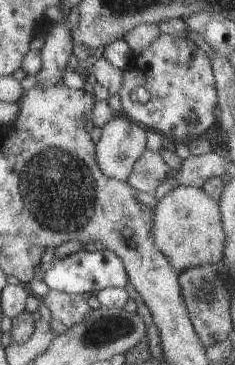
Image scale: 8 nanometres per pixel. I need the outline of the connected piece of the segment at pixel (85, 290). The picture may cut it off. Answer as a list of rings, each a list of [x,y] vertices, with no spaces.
[[[80,250],[54,260],[46,266],[42,280],[49,290],[57,290],[67,294],[93,295],[103,288],[123,288],[128,283],[128,277],[119,257],[109,250]]]

